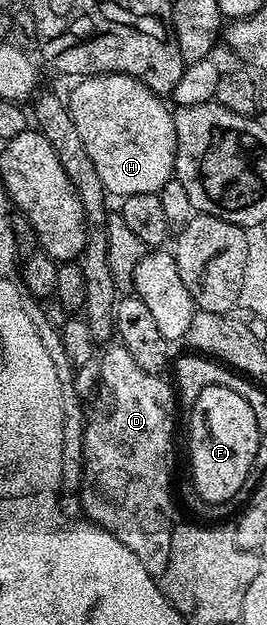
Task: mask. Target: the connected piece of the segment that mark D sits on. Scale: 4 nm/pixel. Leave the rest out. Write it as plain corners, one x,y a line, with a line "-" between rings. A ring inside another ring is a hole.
115,341
107,348
108,351
98,356
99,363
99,379
103,382
103,387
107,390
107,396
104,397
103,403
107,408
100,413
96,419
88,418
83,429
83,466
81,486
78,488
77,496
83,502
82,514
86,516
90,522
96,527
104,527
109,533
113,533
113,537
117,537
117,541
121,541
121,545
125,545
125,549
131,549
133,553
137,553
137,561
141,561
141,565
145,565
145,569
152,577
162,577
165,569
169,565
169,545
171,544
171,531
177,526
177,518
175,519
175,499
171,496
171,470
175,467
175,419
171,416
171,410
177,407
177,392
170,382
163,380
162,374
150,375
141,369
141,365
137,365
137,361
133,361
129,349
125,349
123,344

